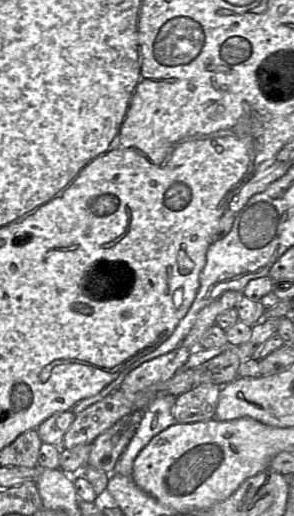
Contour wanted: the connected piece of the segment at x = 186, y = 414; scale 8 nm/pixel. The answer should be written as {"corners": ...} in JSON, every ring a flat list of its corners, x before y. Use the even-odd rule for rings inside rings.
{"corners":[[204,383,176,396,172,406,176,423,195,423,213,418,221,388]]}

